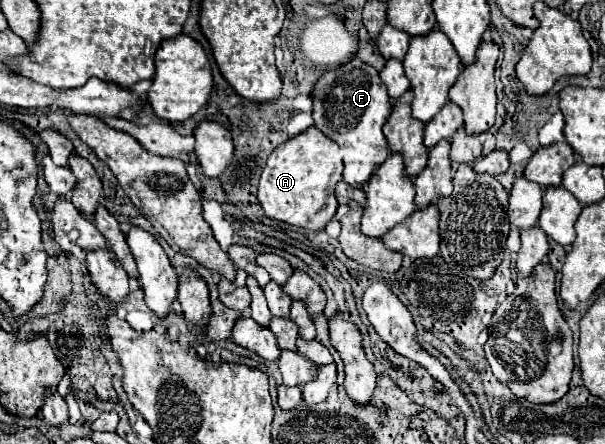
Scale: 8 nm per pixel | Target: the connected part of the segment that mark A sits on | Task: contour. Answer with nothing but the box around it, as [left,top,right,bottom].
[257,126,343,230]

